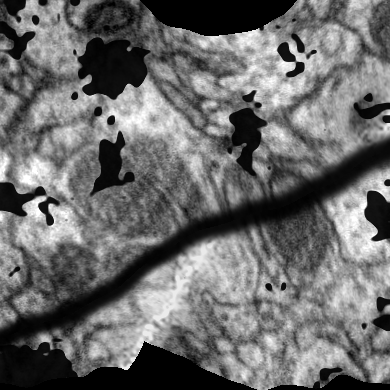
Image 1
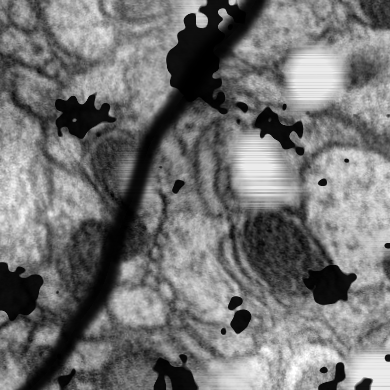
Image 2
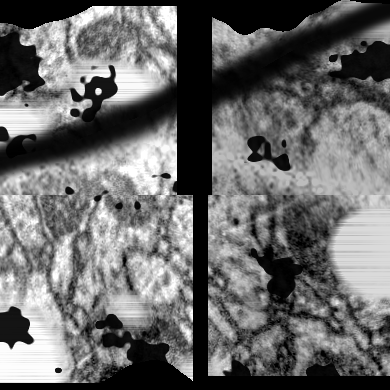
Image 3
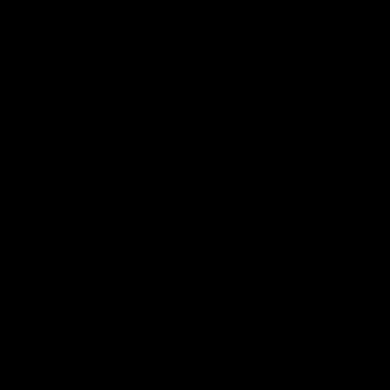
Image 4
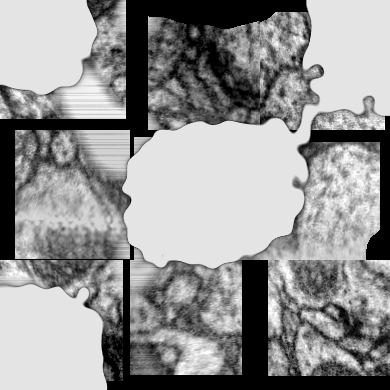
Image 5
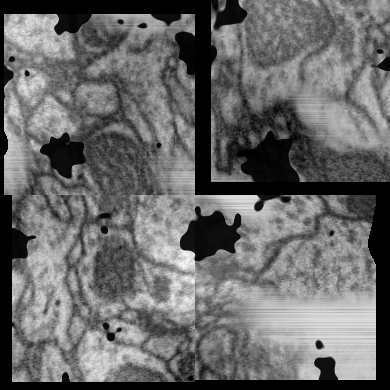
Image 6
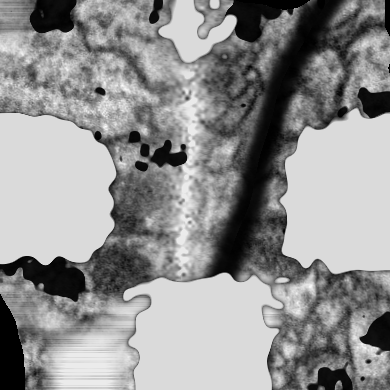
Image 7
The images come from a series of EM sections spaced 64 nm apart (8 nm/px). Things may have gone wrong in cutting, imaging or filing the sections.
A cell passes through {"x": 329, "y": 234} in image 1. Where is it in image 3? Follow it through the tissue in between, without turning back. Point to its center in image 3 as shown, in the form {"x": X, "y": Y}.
{"x": 324, "y": 246}

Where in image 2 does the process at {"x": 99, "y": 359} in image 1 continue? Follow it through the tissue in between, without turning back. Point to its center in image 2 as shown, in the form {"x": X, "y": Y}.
{"x": 74, "y": 364}

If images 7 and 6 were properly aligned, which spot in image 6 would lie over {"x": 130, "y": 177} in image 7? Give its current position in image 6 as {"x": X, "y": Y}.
{"x": 275, "y": 350}

